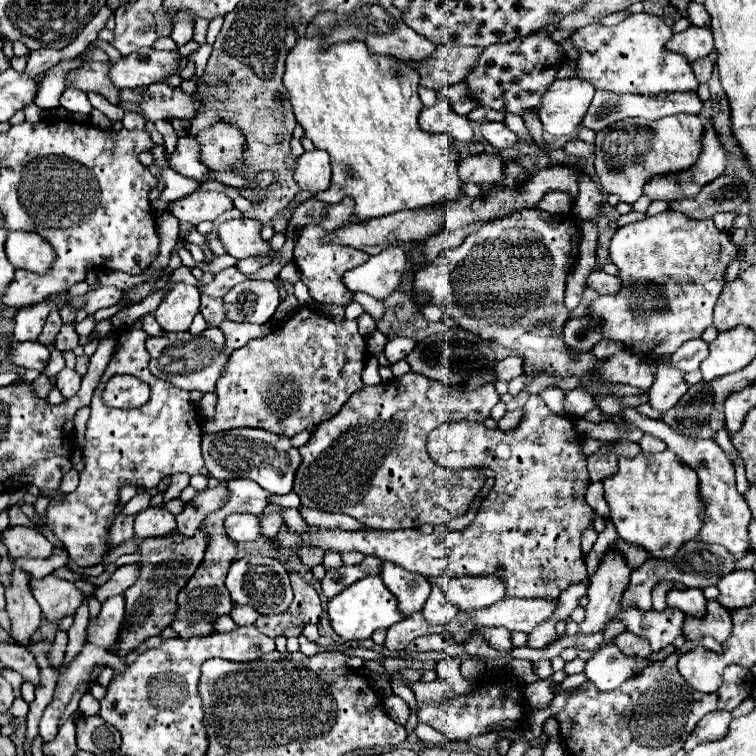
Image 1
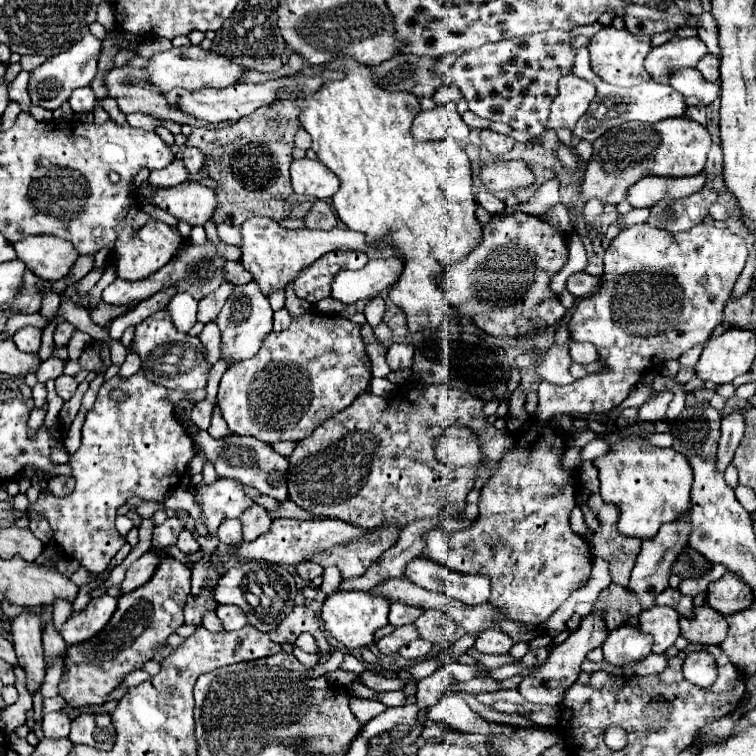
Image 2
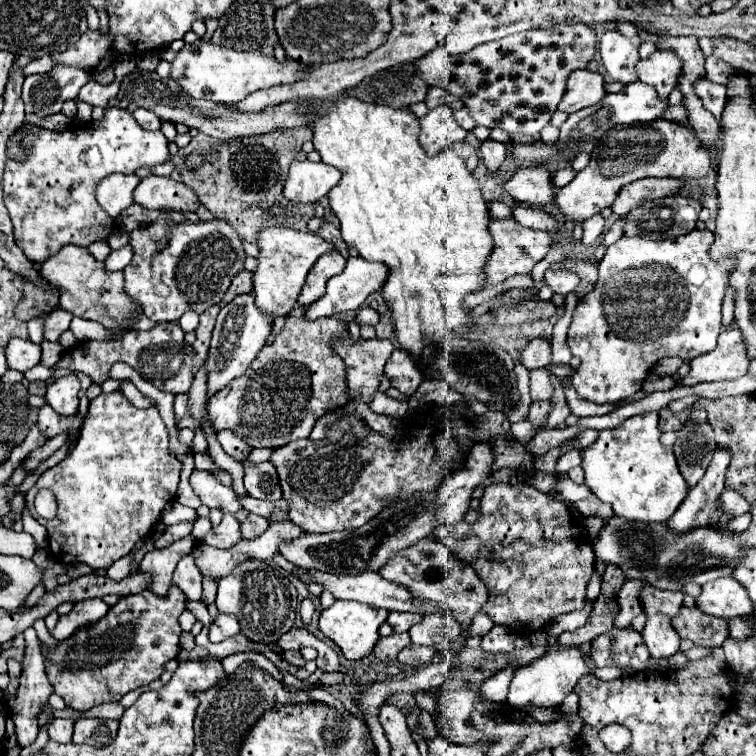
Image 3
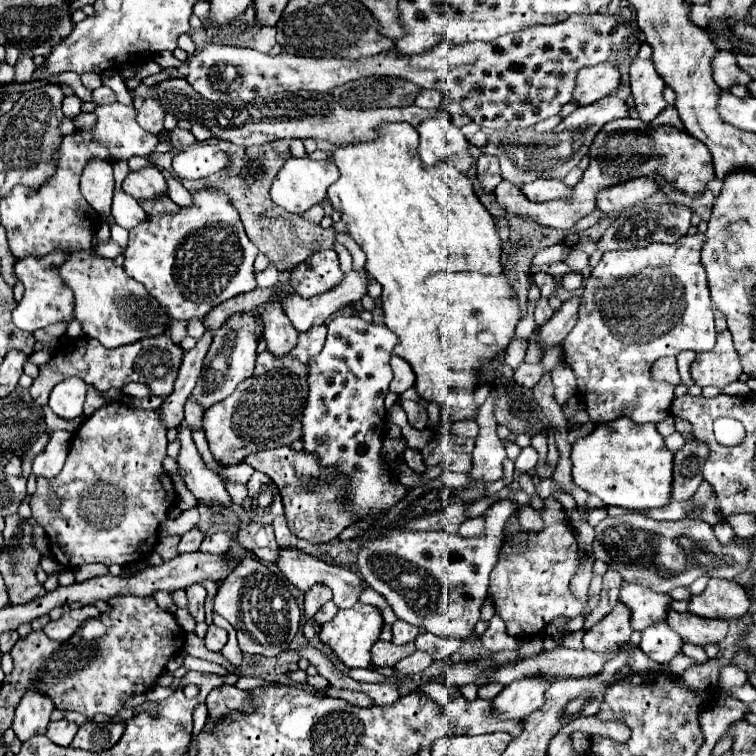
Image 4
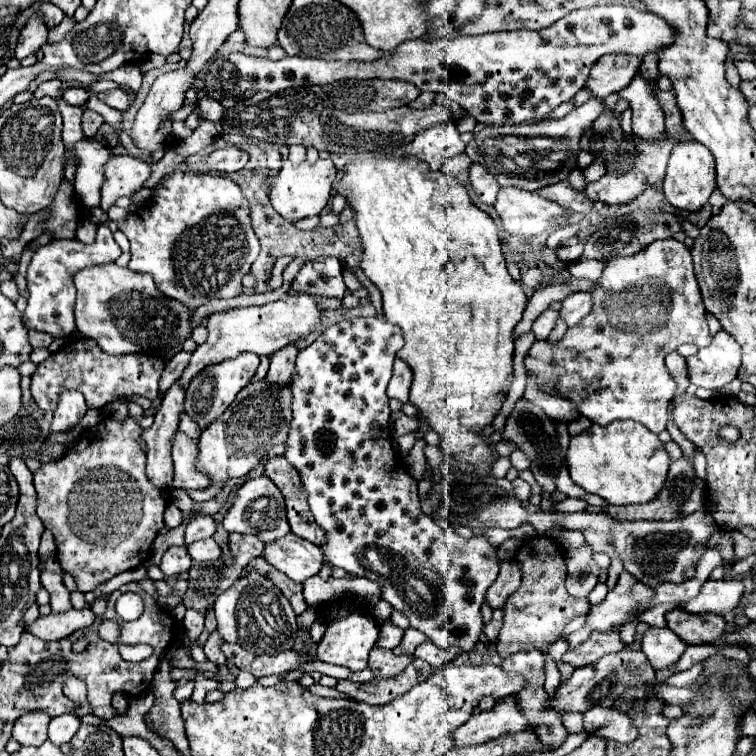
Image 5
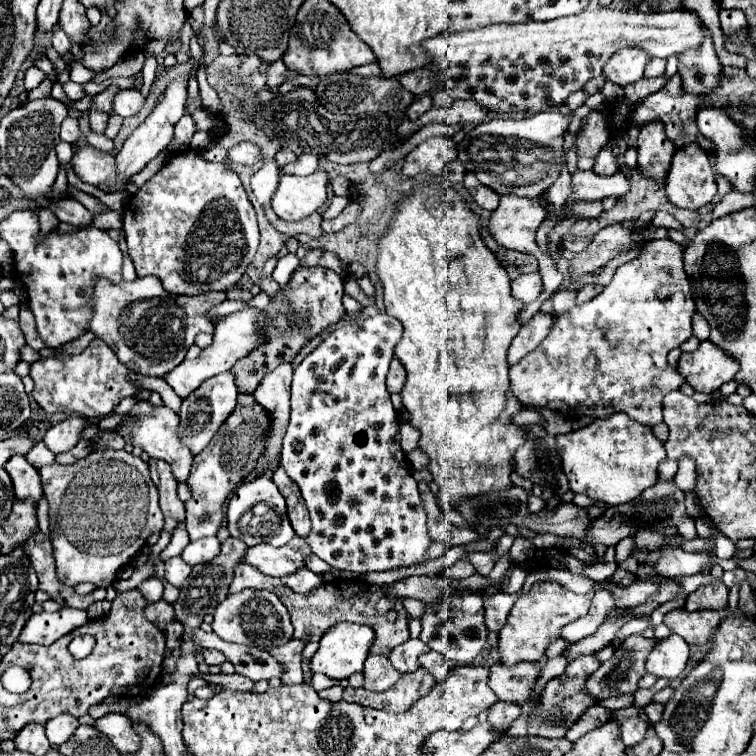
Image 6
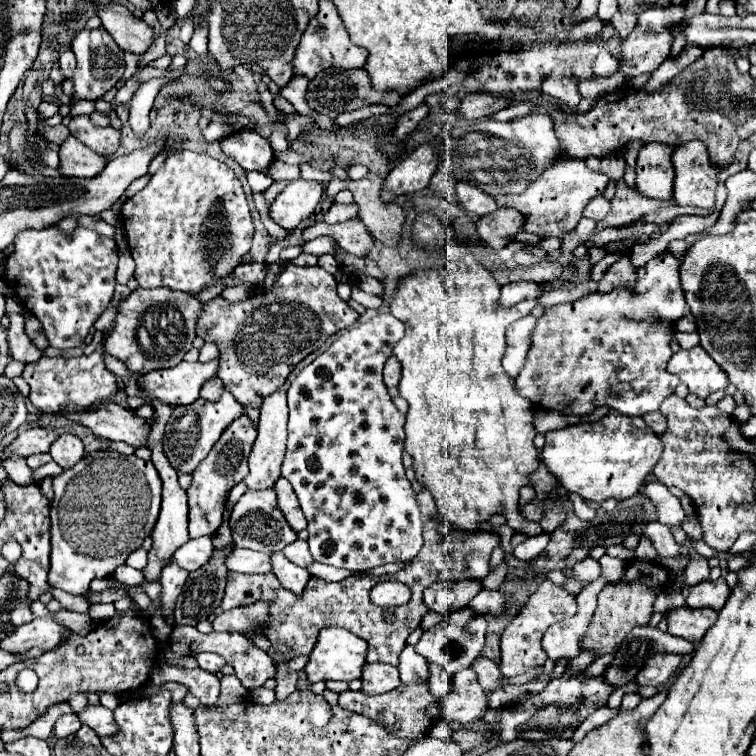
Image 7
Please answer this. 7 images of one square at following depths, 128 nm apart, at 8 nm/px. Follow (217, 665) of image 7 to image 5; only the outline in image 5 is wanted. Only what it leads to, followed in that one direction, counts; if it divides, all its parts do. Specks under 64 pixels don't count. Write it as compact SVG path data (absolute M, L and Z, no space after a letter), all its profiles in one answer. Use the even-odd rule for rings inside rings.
M214 630L214 632L210 634L210 638L208 638L206 646L204 646L204 654L206 654L206 658L208 658L210 662L218 664L218 666L226 664L226 656L222 654L222 650L220 650L220 644L222 644L222 638L220 638L220 634Z

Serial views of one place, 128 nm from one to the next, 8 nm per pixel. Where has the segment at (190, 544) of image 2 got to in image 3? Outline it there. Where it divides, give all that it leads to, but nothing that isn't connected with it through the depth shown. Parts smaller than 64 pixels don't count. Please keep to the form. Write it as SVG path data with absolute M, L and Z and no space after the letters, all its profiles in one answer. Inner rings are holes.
M190 554L178 562L178 566L174 570L174 584L186 594L188 600L202 598L202 574L198 572L194 558Z

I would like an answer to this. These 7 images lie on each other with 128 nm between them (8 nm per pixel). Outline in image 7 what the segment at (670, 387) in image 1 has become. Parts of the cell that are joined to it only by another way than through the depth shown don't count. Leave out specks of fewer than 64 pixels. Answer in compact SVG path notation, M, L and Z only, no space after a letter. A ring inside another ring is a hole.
M610 410L598 422L580 422L548 432L542 460L548 472L552 472L568 492L582 496L586 502L600 504L608 498L626 500L634 496L644 484L644 478L652 472L654 464L660 460L662 448L660 436L654 434L640 418L630 418Z

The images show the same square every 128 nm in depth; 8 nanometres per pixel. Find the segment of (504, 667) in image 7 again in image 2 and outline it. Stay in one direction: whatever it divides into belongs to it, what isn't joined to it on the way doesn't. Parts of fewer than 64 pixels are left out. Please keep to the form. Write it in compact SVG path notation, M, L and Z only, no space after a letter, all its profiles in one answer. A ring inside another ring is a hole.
M530 422L526 432L520 436L514 450L510 450L494 476L484 484L480 496L480 516L478 520L462 532L448 530L432 530L426 534L426 548L422 554L434 562L440 562L462 574L486 574L492 582L490 604L492 608L500 608L506 618L522 624L540 626L556 612L564 600L586 584L592 568L590 544L584 538L572 532L570 528L570 512L576 506L574 502L574 480L576 474L562 466L566 444L562 434L552 430L548 424Z

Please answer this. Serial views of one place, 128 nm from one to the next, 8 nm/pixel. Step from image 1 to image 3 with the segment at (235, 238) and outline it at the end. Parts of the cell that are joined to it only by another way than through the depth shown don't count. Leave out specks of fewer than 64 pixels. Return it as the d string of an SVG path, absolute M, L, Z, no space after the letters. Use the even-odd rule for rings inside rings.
M276 226L276 228L266 228L260 232L258 248L260 248L260 256L258 256L258 270L254 272L254 300L256 300L256 306L260 306L260 310L274 324L274 320L278 316L290 314L312 264L324 252L334 250L334 246L330 242L322 240L318 234L296 232L292 228Z

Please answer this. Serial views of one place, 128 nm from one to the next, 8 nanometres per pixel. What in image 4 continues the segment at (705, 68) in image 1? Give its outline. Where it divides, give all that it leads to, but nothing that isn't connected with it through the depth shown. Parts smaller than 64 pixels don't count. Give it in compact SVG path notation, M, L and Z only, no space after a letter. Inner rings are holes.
M722 50L714 56L714 80L716 84L720 84L722 88L728 88L732 84L748 84L752 78L748 76L748 72L740 70L740 66L736 64L736 58L732 56L732 52Z

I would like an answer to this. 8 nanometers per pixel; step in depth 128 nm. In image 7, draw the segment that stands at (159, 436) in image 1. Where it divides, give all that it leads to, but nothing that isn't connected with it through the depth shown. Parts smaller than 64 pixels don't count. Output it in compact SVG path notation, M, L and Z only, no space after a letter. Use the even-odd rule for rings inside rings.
M104 452L102 458L82 458L80 464L76 464L74 468L70 468L68 472L64 470L60 476L52 478L52 487L54 496L50 504L50 574L48 574L48 584L50 588L58 588L58 590L64 590L68 594L86 594L88 588L90 588L90 582L94 578L106 578L114 572L114 568L118 568L120 564L126 562L128 554L134 552L136 548L142 546L144 538L150 536L156 520L158 520L158 510L160 510L160 494L162 494L162 484L160 484L160 476L154 468L154 464L150 460L140 460L140 458L128 458L124 454L118 454L118 452Z

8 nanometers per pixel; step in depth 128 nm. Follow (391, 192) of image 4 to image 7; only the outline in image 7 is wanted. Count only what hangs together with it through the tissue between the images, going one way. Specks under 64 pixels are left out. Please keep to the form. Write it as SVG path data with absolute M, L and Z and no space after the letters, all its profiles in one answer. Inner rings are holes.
M422 214L418 216L416 224L414 224L414 238L424 244L428 250L434 248L438 252L446 252L448 250L448 264L440 266L438 270L424 270L424 272L418 272L410 278L404 278L400 284L398 284L398 290L396 290L396 296L394 300L390 302L390 312L402 320L406 324L406 336L394 346L394 356L400 360L402 364L402 380L398 384L398 390L400 390L400 396L408 402L408 412L406 412L406 444L404 444L404 452L412 456L414 460L414 472L416 472L416 480L432 494L436 508L438 508L438 514L442 518L442 524L440 524L440 534L448 536L452 534L454 530L458 532L476 532L476 530L482 530L482 524L488 522L494 514L500 514L506 518L506 524L514 530L514 532L520 532L520 534L526 534L526 536L536 536L542 532L540 524L538 522L528 522L526 518L518 516L518 510L520 510L520 494L518 490L522 486L530 486L530 480L528 476L532 476L532 472L536 470L536 464L540 464L540 452L536 450L534 446L534 436L536 436L536 430L534 430L534 404L528 402L526 398L520 398L514 390L514 378L510 378L500 360L504 356L504 350L506 350L506 340L504 340L504 334L506 334L506 328L508 324L512 324L514 320L518 320L520 316L524 316L524 312L516 312L516 308L506 308L502 310L498 306L498 296L500 296L500 286L498 282L494 280L494 276L480 264L472 258L472 252L470 252L470 246L464 244L464 242L452 242L452 232L448 228L444 228L444 224L440 222L438 216L432 216L432 214Z

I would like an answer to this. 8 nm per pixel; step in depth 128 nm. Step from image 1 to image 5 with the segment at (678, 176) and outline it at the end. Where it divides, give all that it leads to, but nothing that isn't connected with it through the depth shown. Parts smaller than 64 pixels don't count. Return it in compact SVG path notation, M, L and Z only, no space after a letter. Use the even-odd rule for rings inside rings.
M636 170L626 172L610 172L596 182L588 182L584 186L584 194L594 202L612 204L626 204L644 192L646 178L636 174Z

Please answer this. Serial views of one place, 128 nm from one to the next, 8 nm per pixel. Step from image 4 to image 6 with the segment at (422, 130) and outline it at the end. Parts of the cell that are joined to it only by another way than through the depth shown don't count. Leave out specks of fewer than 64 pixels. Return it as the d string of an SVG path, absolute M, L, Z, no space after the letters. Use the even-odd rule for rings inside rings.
M434 136L416 146L404 160L402 174L414 178L416 174L428 174L432 178L440 176L444 166L456 158L456 144L452 138Z

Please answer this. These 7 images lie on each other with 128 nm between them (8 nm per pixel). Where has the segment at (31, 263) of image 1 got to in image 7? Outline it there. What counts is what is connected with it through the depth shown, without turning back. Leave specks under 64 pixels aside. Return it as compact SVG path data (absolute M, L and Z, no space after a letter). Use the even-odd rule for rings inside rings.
M138 288L130 294L128 300L120 304L116 314L116 328L106 336L106 352L122 360L130 372L138 374L176 366L192 348L200 310L202 302L190 294L170 288Z

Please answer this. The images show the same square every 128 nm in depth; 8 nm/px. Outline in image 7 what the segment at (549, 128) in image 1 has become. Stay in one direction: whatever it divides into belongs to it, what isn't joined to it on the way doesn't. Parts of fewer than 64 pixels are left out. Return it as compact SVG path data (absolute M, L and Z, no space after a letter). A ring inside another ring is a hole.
M664 6L664 8L646 8L638 16L638 24L634 32L628 36L624 46L620 48L618 62L620 70L626 76L638 76L644 72L654 72L668 56L670 56L670 46L672 46L672 36L668 36L668 24L678 24L684 18L684 6Z

